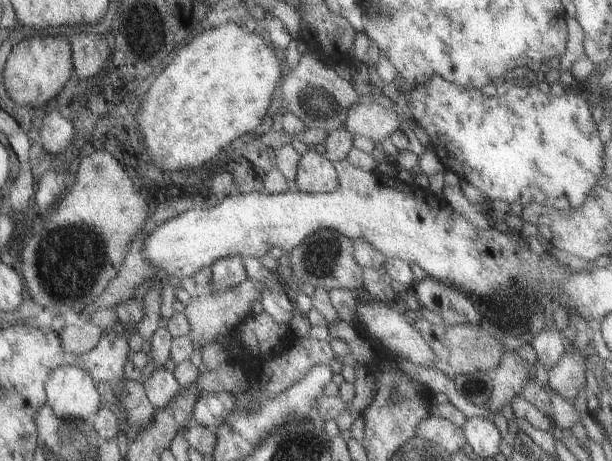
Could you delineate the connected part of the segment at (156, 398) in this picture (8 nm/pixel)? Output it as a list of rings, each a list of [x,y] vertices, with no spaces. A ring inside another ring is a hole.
[[[164,367],[155,368],[144,380],[142,386],[145,395],[154,408],[165,407],[179,393],[180,387],[177,385],[172,372],[167,371]]]

